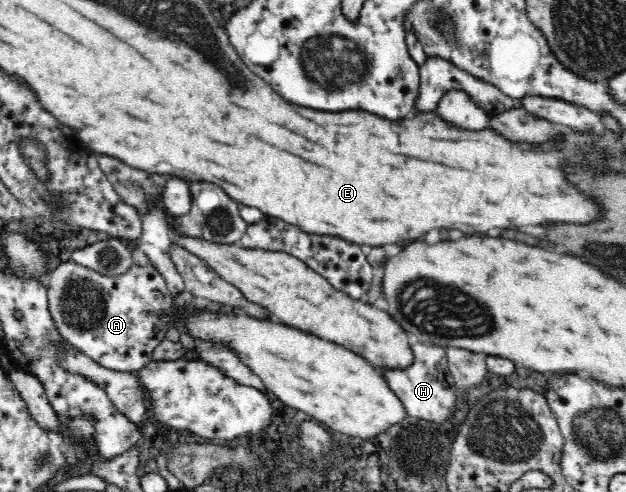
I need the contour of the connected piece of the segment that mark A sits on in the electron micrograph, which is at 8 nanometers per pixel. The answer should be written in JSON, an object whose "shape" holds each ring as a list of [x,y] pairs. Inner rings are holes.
{"shape":[[[67,261],[45,280],[48,310],[60,337],[106,369],[138,371],[152,361],[152,349],[172,327],[174,295],[152,265],[133,266],[122,275],[102,275]]]}

